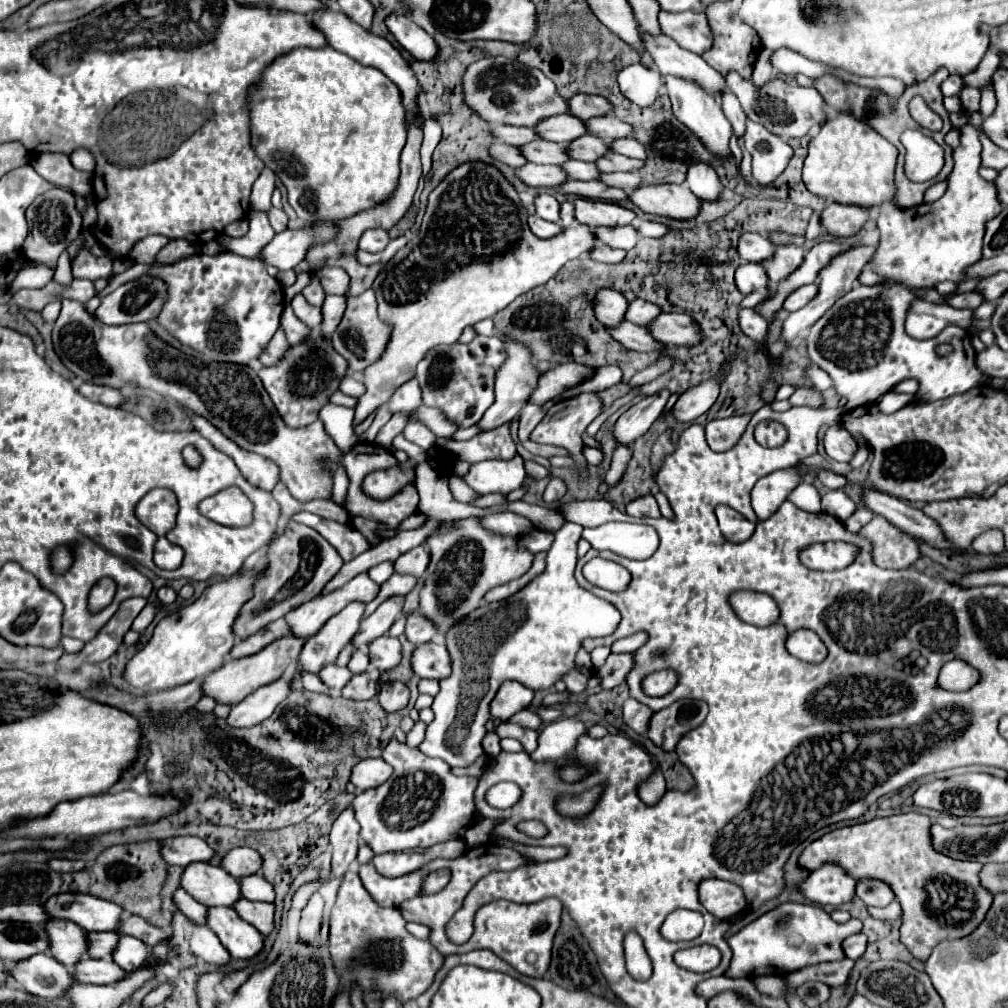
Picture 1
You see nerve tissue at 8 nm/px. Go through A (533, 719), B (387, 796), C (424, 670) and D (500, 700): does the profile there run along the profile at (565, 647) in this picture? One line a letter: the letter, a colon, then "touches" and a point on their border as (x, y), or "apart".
A: apart
B: touches (434, 757)
C: touches (450, 659)
D: touches (501, 685)

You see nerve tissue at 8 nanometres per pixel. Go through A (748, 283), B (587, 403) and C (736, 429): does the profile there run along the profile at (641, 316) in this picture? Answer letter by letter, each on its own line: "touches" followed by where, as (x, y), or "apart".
A: apart
B: apart
C: apart

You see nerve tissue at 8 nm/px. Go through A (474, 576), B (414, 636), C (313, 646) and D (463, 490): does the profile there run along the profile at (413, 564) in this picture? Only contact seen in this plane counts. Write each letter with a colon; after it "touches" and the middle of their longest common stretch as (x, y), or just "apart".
A: touches (428, 562)
B: apart
C: apart
D: apart

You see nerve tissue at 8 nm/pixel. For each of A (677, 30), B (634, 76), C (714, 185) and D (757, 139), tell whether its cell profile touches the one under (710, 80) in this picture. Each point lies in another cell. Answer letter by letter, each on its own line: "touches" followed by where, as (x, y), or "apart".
A: touches (678, 43)
B: touches (658, 71)
C: apart
D: apart

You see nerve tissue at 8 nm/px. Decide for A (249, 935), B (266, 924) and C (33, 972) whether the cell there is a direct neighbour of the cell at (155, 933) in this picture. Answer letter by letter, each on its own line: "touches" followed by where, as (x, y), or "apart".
A: apart
B: apart
C: apart

